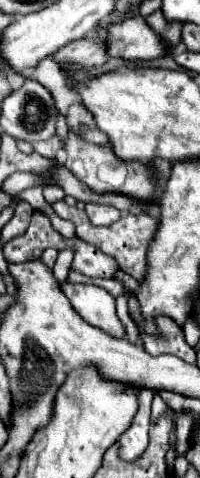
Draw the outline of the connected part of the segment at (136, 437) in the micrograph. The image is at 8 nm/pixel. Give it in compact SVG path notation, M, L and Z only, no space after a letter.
M142 389L138 393L138 413L134 417L132 427L118 439L120 457L126 461L138 459L148 445L148 421L150 421L150 403L154 393L150 389Z

